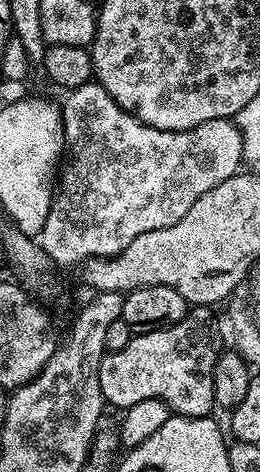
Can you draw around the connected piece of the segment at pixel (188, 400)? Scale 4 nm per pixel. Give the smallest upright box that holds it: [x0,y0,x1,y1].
[99,305,221,419]

